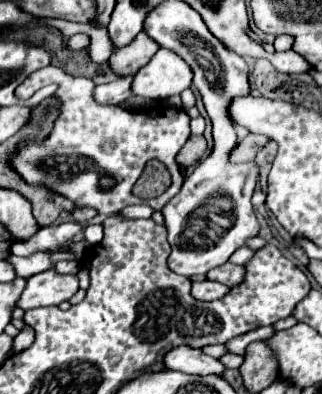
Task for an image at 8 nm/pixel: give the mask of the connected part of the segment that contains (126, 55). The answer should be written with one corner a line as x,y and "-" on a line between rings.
140,32
128,46
110,56
108,68
116,76
132,76
158,52
158,48
160,46
152,38
148,38
148,34

